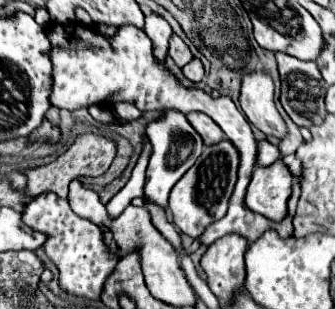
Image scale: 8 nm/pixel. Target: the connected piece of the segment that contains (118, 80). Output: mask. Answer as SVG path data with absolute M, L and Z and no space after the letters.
M50 25L46 29L46 35L52 43L52 67L54 67L54 89L52 89L52 105L58 109L80 109L90 105L114 105L116 101L128 101L136 105L140 111L158 111L158 109L176 109L184 115L198 111L208 117L212 117L218 127L226 133L228 141L234 143L238 155L240 155L240 167L238 167L238 183L234 187L234 193L228 203L228 213L206 227L206 231L198 237L200 245L210 245L224 233L238 233L246 237L250 243L256 241L266 229L276 229L282 238L293 235L292 215L286 215L280 223L272 223L266 217L250 211L244 205L244 193L250 183L252 171L256 167L256 155L258 155L258 141L252 133L250 121L244 117L244 113L234 105L230 97L212 97L196 87L186 87L178 83L172 73L162 65L154 63L152 55L152 41L150 37L136 27L120 27L114 37L104 37L94 31L94 27L84 25Z

